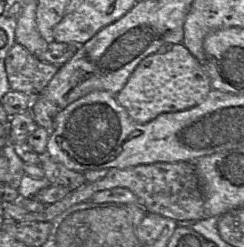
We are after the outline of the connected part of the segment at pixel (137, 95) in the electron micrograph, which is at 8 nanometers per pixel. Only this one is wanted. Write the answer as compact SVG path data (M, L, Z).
M181 43L165 46L157 53L144 58L116 98L135 122L145 124L160 114L179 112L197 106L211 90L204 67Z

